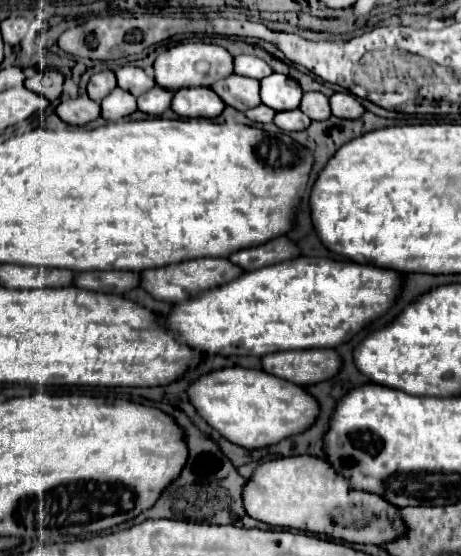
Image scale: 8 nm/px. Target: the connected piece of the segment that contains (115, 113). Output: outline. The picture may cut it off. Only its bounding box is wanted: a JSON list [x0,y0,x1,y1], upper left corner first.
[100,88,136,122]

